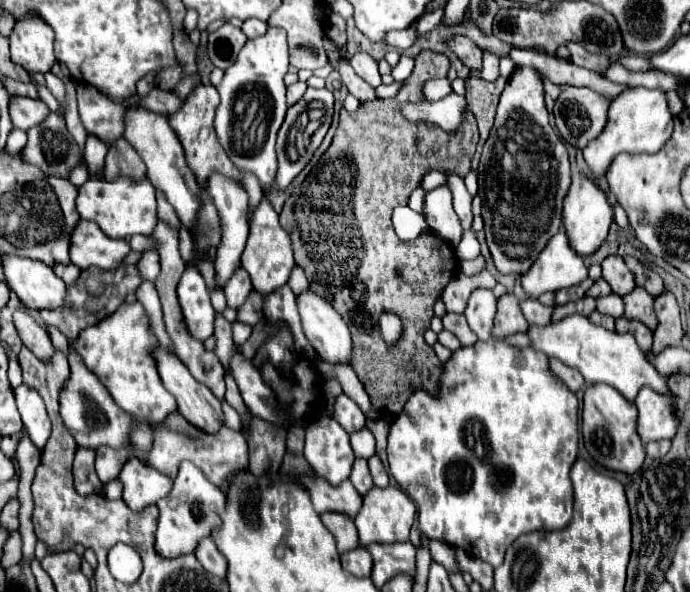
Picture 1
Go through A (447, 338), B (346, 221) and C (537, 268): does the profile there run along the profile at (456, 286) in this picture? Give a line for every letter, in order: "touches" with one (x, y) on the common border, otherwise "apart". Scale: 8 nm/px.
A: apart
B: touches (449, 281)
C: apart

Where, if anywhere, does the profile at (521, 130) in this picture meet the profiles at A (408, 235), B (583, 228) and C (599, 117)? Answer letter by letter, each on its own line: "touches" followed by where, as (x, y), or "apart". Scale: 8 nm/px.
A: apart
B: touches (565, 196)
C: touches (559, 134)

